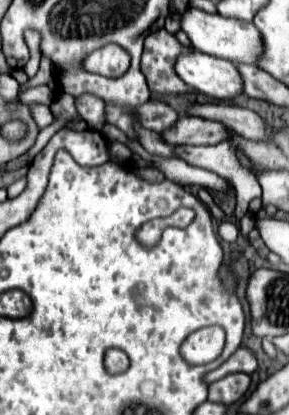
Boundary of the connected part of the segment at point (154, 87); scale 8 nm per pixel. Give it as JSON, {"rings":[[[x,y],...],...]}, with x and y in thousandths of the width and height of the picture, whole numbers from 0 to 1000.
{"rings":[[[571,67],[509,82],[502,120],[488,135],[488,173],[509,188],[522,222],[550,227],[633,227],[647,202],[606,178],[599,149],[619,130],[654,116],[633,116],[599,82]]]}

